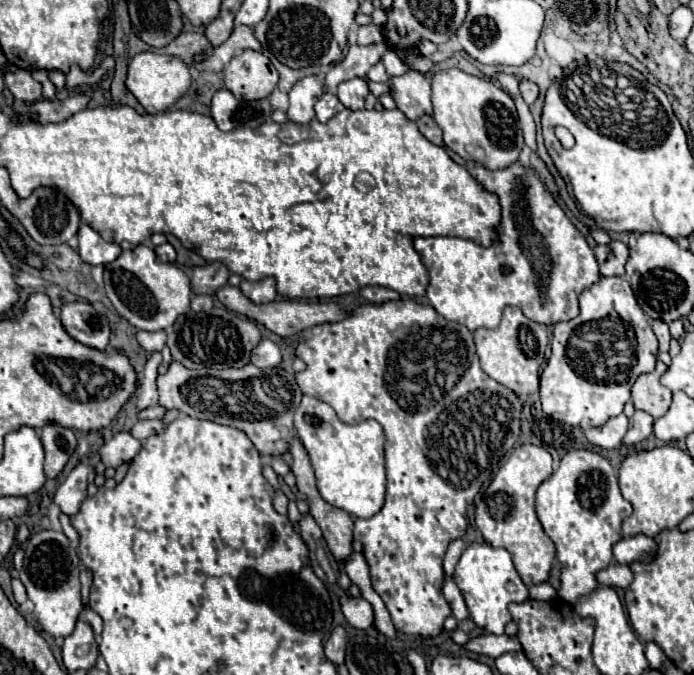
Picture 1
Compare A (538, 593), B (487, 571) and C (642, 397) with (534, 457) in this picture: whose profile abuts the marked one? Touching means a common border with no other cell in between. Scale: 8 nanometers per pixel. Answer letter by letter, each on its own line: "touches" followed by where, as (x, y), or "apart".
A: touches (537, 583)
B: touches (511, 559)
C: apart

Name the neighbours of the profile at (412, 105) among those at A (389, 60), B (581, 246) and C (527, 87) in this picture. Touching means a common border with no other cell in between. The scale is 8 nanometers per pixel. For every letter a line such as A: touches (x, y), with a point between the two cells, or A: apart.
A: touches (400, 75)
B: touches (422, 115)
C: apart

